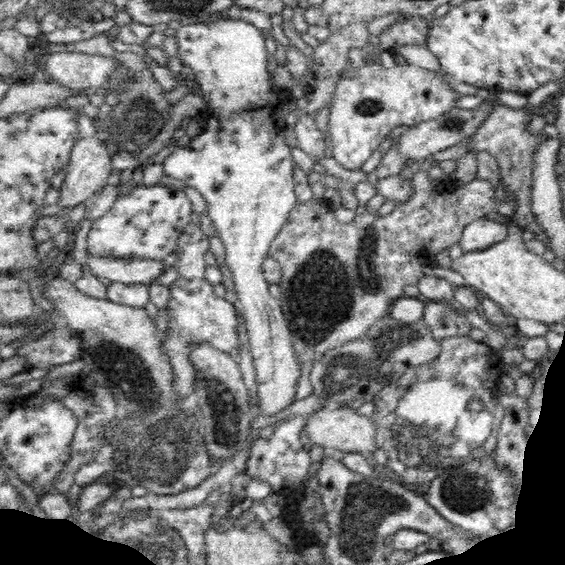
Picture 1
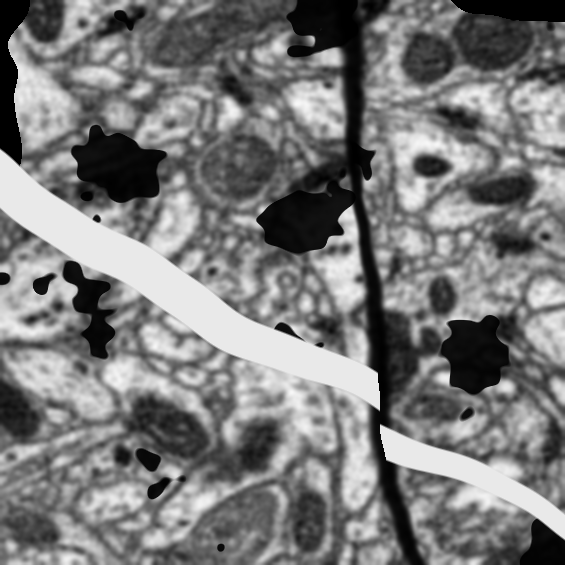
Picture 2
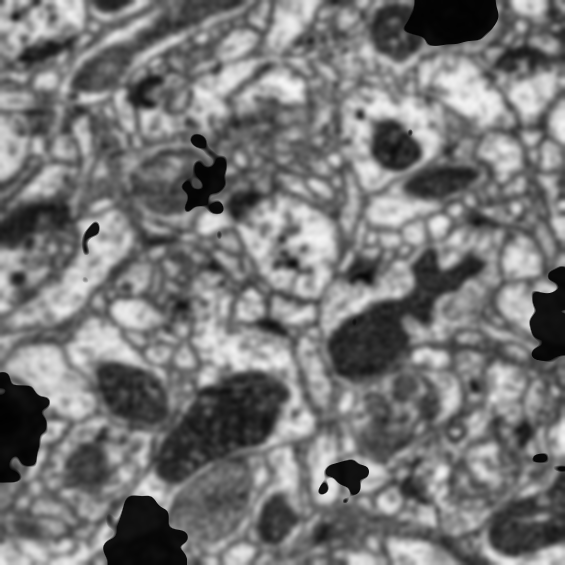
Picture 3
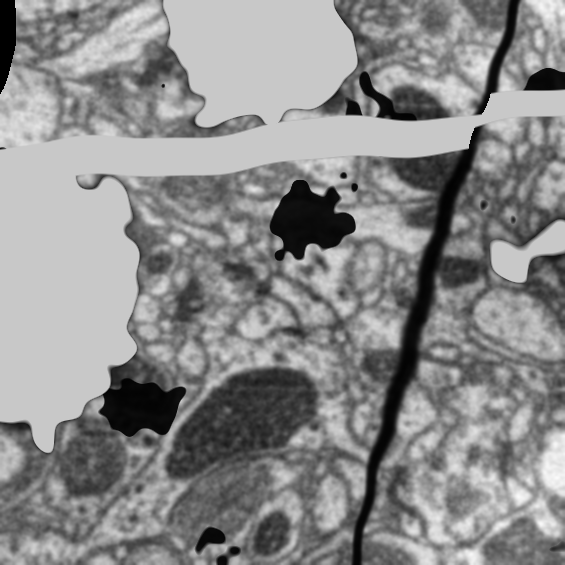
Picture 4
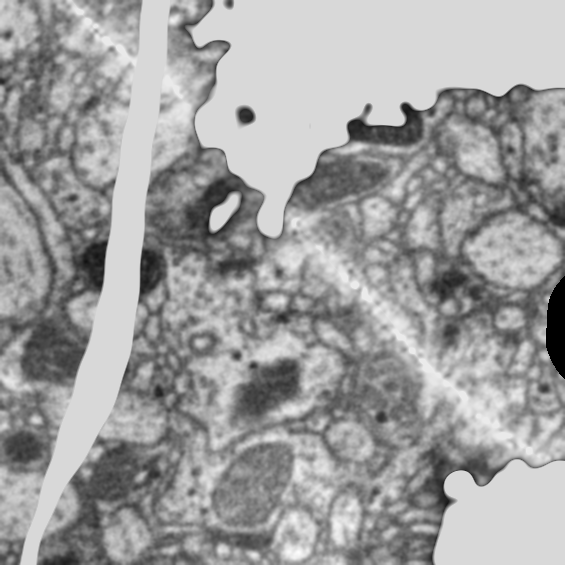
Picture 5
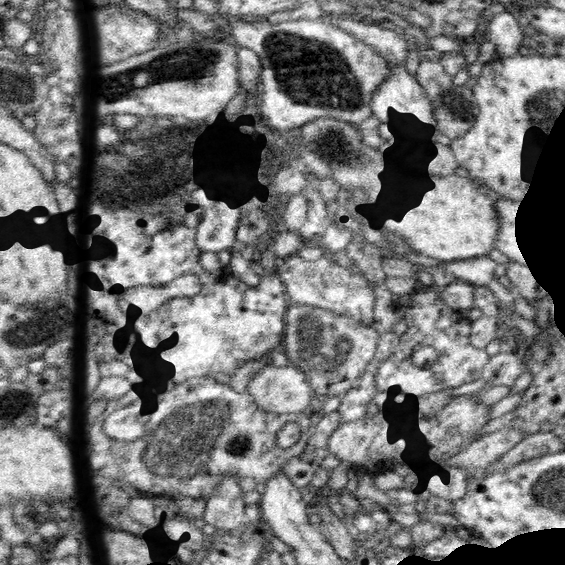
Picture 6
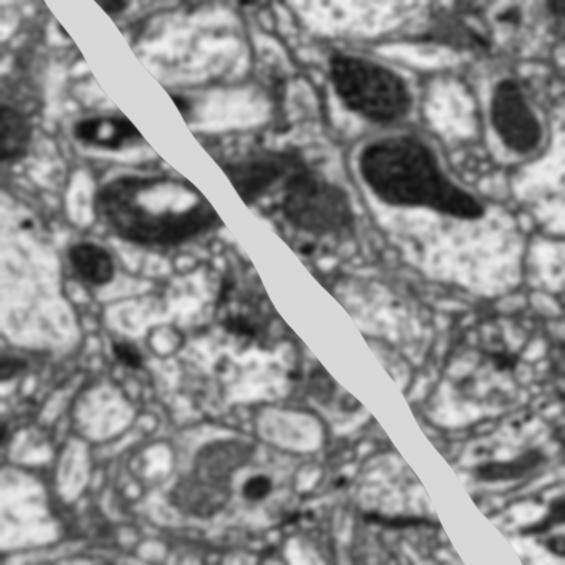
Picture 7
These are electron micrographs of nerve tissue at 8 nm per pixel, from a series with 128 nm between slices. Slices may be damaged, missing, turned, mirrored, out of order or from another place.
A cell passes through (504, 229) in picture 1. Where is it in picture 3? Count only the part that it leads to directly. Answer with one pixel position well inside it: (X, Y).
(523, 259)

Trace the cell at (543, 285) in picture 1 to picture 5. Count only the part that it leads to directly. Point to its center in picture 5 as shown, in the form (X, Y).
(510, 248)

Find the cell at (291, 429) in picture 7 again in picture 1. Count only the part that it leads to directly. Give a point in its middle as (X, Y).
(344, 431)

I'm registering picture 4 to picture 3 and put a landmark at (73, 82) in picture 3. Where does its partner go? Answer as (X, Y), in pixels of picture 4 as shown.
(102, 45)

